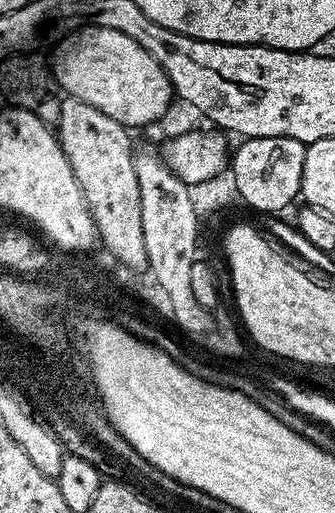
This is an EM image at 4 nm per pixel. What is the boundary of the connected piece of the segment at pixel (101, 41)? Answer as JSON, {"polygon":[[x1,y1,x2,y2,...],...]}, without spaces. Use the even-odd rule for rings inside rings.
{"polygon":[[91,28,82,31,73,42,61,60,61,76,59,72,60,87,69,91,72,99,103,110,103,114,130,130,145,128,168,114,169,103,175,100,173,83,163,66,135,38,119,34,119,30]]}

